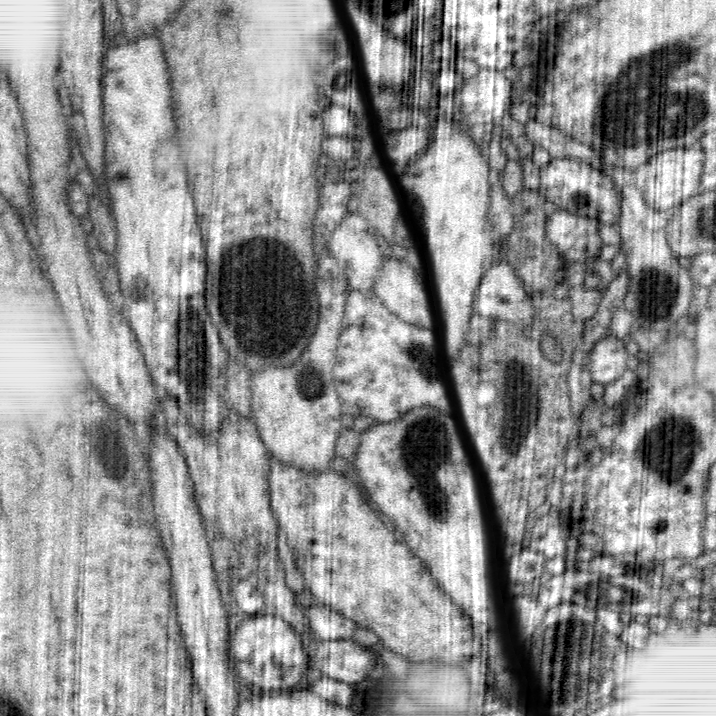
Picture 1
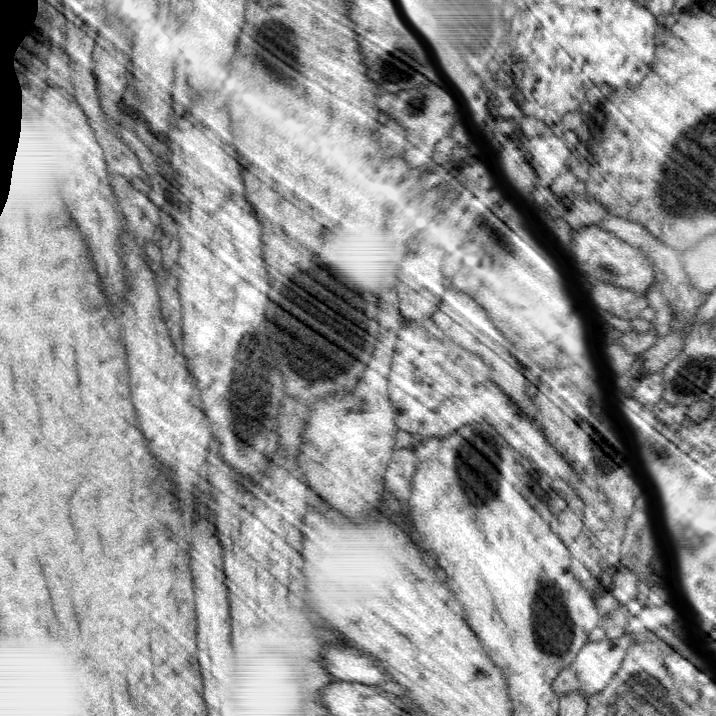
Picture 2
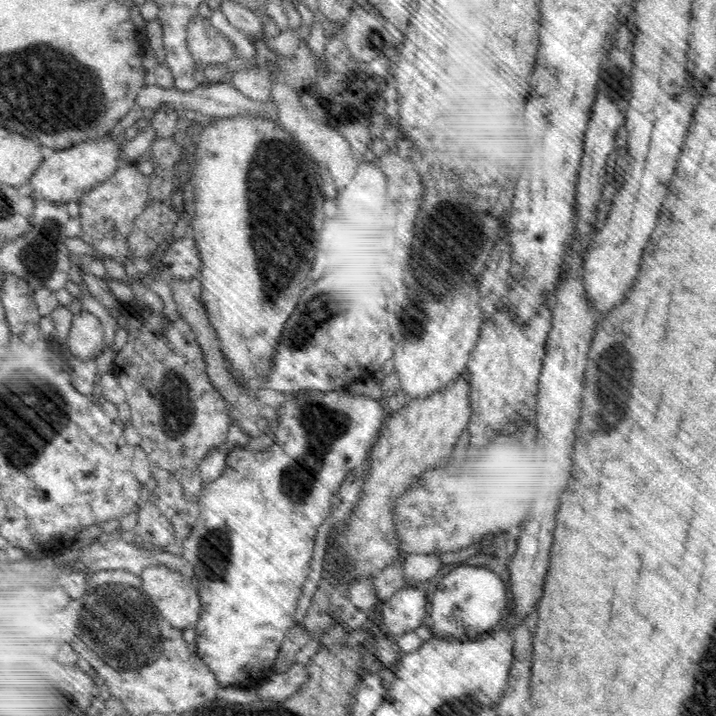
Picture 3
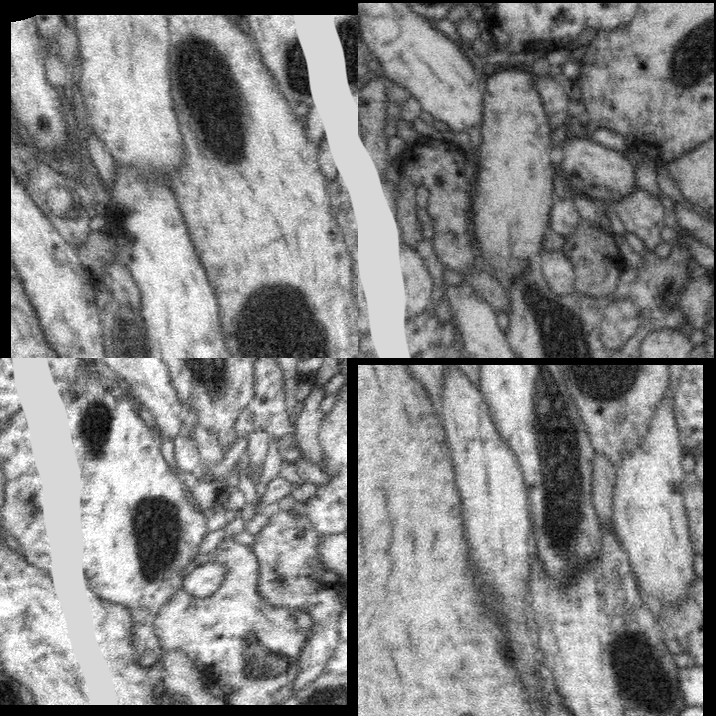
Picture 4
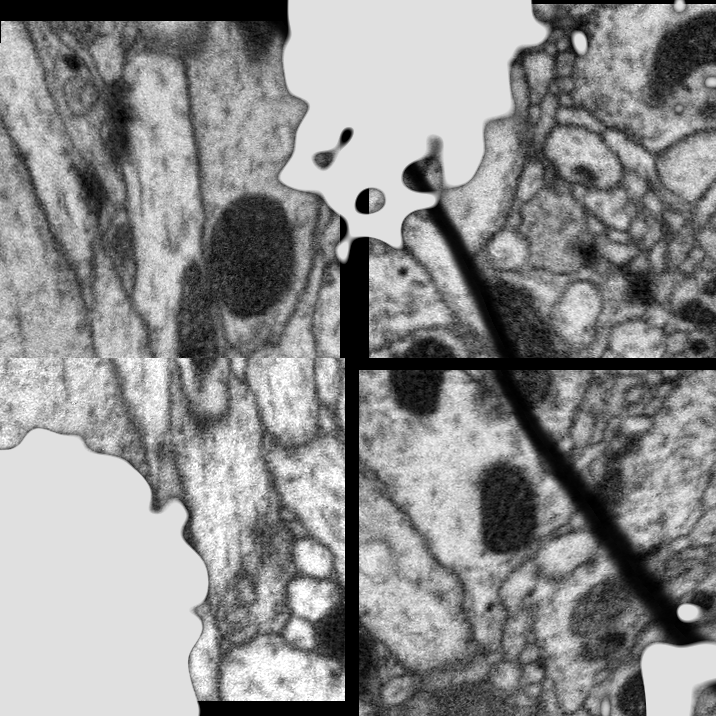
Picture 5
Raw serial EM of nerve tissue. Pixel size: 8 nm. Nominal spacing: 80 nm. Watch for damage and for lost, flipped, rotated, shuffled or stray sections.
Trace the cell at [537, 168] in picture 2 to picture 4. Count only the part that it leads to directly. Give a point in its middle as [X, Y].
[555, 95]

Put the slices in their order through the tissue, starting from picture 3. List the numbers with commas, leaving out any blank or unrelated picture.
3, 1, 2, 5, 4

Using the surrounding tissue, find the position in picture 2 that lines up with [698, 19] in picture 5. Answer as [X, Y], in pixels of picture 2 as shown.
[715, 109]

